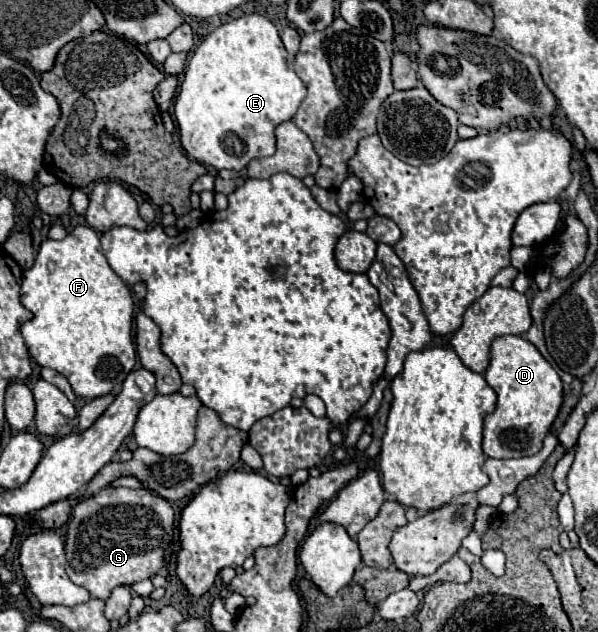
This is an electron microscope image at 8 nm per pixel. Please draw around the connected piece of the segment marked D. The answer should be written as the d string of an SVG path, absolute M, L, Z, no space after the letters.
M504 335L494 339L490 349L490 365L484 377L498 395L494 413L484 421L484 453L496 459L536 455L564 401L562 379L540 355L540 351L520 335Z

